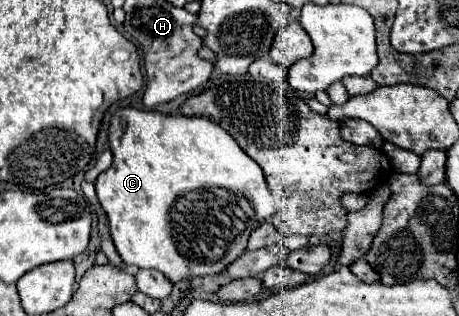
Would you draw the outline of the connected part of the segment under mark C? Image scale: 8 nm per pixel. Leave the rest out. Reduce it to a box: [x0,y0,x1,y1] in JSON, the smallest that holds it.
[95,108,277,284]

